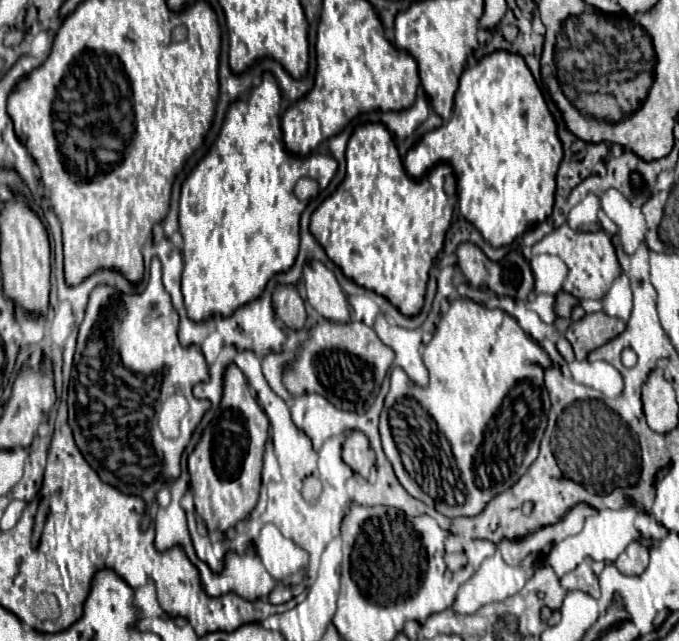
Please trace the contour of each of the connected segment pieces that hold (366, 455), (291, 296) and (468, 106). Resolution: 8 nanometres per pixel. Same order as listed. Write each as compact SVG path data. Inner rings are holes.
M352 430L346 436L346 442L342 446L342 460L360 476L364 476L364 478L368 476L370 468L376 462L376 456L370 448L368 438L360 430Z
M284 284L284 286L276 286L274 294L272 294L272 302L274 302L274 310L276 316L280 320L284 320L284 324L288 328L302 328L306 322L306 306L304 300L300 298L296 286L292 284Z
M500 50L484 56L464 70L460 86L464 86L464 94L456 94L452 118L444 126L424 134L424 138L408 150L404 166L410 176L422 178L434 164L448 162L458 176L460 214L480 230L488 244L496 248L506 246L552 214L556 172L564 156L558 126L520 54Z

